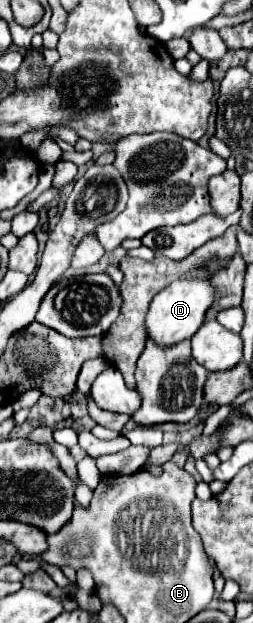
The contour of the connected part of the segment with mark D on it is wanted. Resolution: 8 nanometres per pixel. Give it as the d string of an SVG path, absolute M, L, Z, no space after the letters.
M180 279L172 285L168 285L164 291L160 291L148 309L146 315L146 335L152 339L158 347L172 347L184 339L190 339L202 325L204 313L214 301L214 287L210 281L202 279Z

